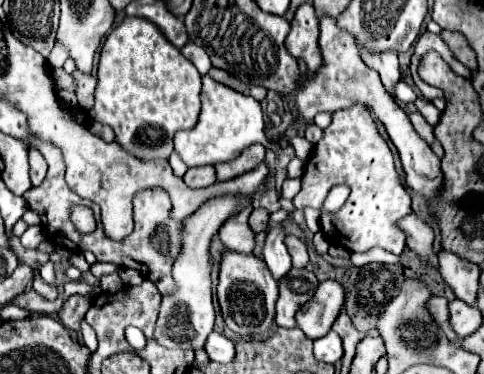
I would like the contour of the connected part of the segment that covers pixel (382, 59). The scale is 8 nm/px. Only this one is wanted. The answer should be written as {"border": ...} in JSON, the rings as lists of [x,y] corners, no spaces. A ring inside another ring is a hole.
{"border":[[[360,52],[362,60],[380,74],[382,84],[390,96],[394,96],[394,86],[400,82],[400,66],[398,66],[398,56],[396,52],[380,52],[380,54],[370,54],[370,52]]]}

